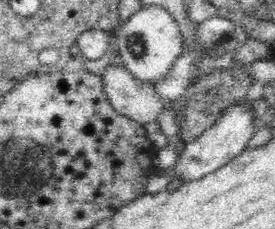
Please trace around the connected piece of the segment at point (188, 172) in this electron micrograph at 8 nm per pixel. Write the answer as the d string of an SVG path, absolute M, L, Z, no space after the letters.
M246 99L242 103L236 103L222 115L223 117L202 133L201 137L186 144L182 155L174 164L174 179L177 177L183 182L200 180L204 175L214 173L216 169L236 160L246 150L248 141L255 135L252 101Z

